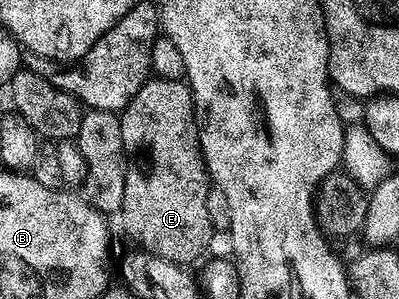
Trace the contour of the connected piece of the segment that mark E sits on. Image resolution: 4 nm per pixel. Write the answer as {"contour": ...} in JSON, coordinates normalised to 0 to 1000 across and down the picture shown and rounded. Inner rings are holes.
{"contour":[[[383,254],[361,274],[358,291],[326,331],[321,355],[298,381],[301,421],[306,425],[306,478],[311,482],[311,518],[316,528],[316,639],[306,639],[306,692],[296,716],[298,736],[311,736],[311,766],[343,806],[353,836],[396,853],[406,866],[436,876],[439,886],[464,893],[479,890],[479,873],[491,873],[519,849],[526,786],[536,776],[526,746],[526,706],[516,706],[516,652],[526,629],[521,562],[511,555],[511,522],[501,502],[501,425],[491,411],[491,348],[481,341],[481,294],[471,288],[469,268],[411,264]]]}

